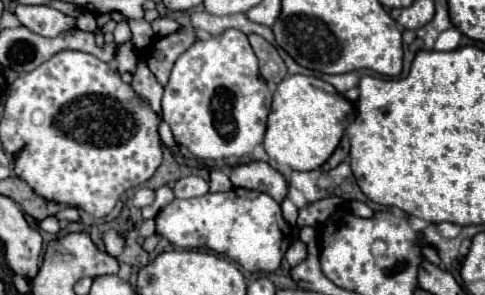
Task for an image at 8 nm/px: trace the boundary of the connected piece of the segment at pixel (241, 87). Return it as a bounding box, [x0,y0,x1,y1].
[162,30,272,160]

